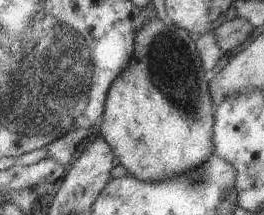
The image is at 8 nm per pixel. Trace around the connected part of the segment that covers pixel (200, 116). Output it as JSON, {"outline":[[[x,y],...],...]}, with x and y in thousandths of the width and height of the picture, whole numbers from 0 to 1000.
{"outline":[[[591,74],[564,84],[542,130],[508,149],[504,260],[481,316],[420,381],[405,419],[371,595],[379,633],[496,819],[542,847],[640,837],[670,809],[761,781],[761,763],[792,744],[792,726],[811,712],[799,633],[814,502],[784,409],[792,363],[795,344],[761,307],[731,172],[701,135],[648,121],[644,98],[617,102]]]}

